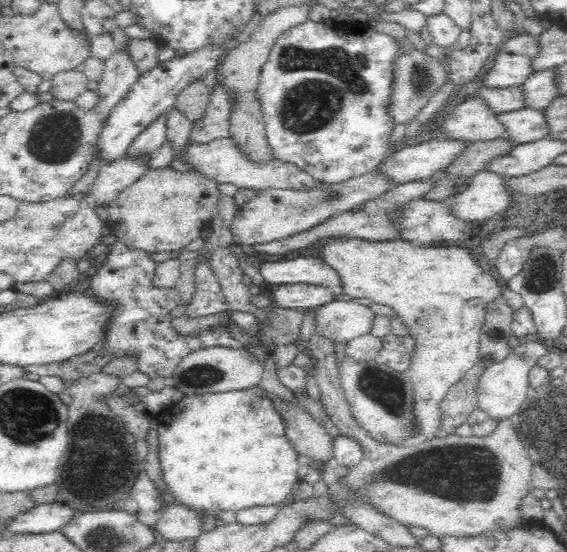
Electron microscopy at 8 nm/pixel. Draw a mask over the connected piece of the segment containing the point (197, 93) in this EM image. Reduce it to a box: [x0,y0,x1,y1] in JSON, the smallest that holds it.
[173,80,211,124]

